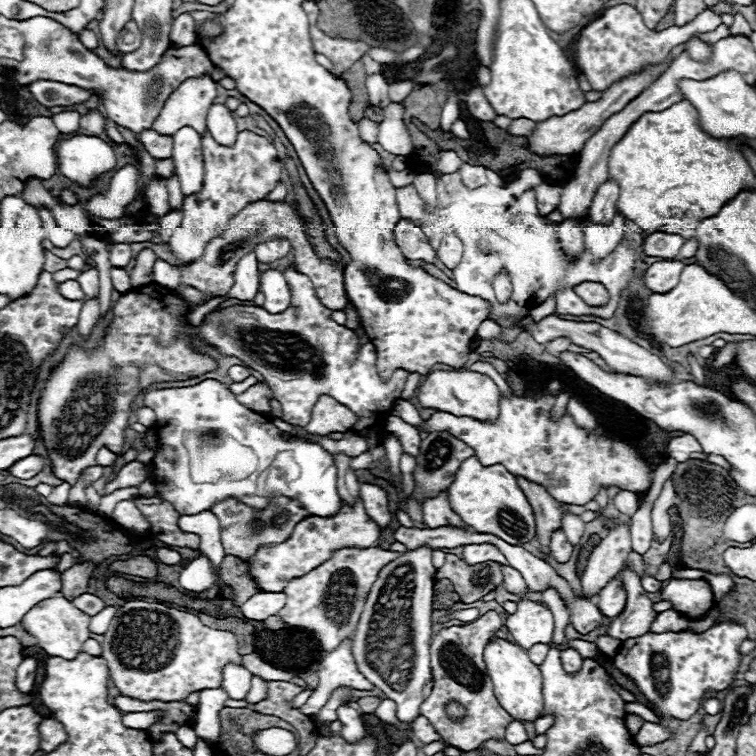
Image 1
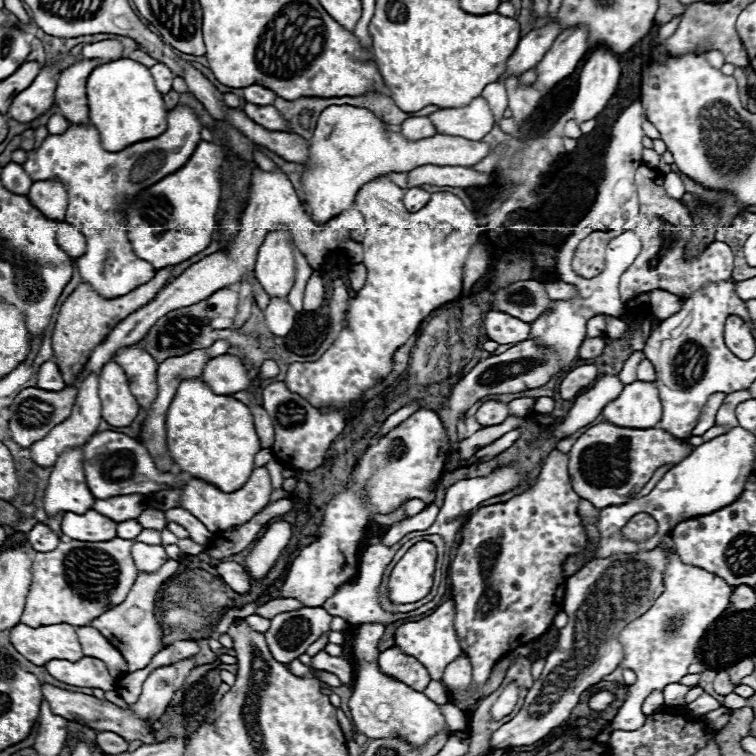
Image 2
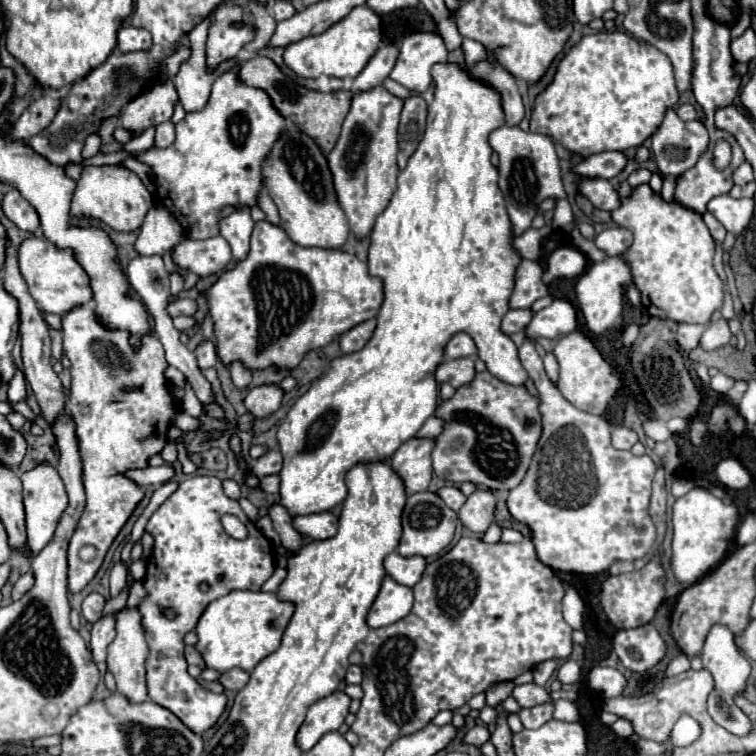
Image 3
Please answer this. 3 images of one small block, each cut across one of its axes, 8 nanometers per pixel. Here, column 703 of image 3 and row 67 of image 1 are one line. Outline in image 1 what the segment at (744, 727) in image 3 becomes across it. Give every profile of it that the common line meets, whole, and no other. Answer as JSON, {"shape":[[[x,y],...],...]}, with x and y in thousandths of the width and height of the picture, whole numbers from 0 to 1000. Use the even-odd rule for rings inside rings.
{"shape":[[[878,85],[862,87],[857,93],[852,93],[849,98],[833,101],[828,106],[820,106],[815,111],[810,111],[807,116],[799,119],[799,127],[788,135],[778,135],[772,138],[767,146],[751,148],[749,153],[730,153],[725,159],[709,161],[709,169],[704,177],[696,180],[696,193],[704,204],[712,206],[746,206],[746,204],[759,204],[767,201],[775,190],[775,185],[783,180],[783,175],[788,175],[788,169],[794,169],[794,164],[799,164],[799,159],[804,159],[804,153],[810,153],[810,148],[820,148],[820,143],[825,143],[825,138],[831,138],[831,132],[839,132],[852,116],[857,116],[865,108],[865,101],[873,98]]]}

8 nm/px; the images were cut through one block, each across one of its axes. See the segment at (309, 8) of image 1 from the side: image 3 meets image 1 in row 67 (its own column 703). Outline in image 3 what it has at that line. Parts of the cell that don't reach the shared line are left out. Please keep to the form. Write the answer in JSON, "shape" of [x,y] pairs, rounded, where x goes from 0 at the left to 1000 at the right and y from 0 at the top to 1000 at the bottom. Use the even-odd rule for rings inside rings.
{"shape":[[[952,421],[950,426],[944,426],[944,429],[929,442],[926,458],[929,458],[929,463],[939,466],[939,463],[947,463],[947,460],[963,455],[963,452],[966,452],[966,444],[968,444],[968,439],[966,439],[966,434],[963,434],[963,423]]]}

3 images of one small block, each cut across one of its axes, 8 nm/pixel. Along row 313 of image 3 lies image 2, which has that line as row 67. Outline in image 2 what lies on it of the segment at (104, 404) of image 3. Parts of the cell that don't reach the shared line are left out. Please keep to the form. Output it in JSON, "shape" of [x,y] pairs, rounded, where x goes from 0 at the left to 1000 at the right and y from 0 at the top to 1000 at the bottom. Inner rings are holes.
{"shape":[[[108,77],[79,95],[77,116],[74,116],[74,140],[79,143],[79,151],[93,164],[119,164],[116,156],[116,138],[114,138],[114,106],[119,95],[143,79],[135,77]]]}

